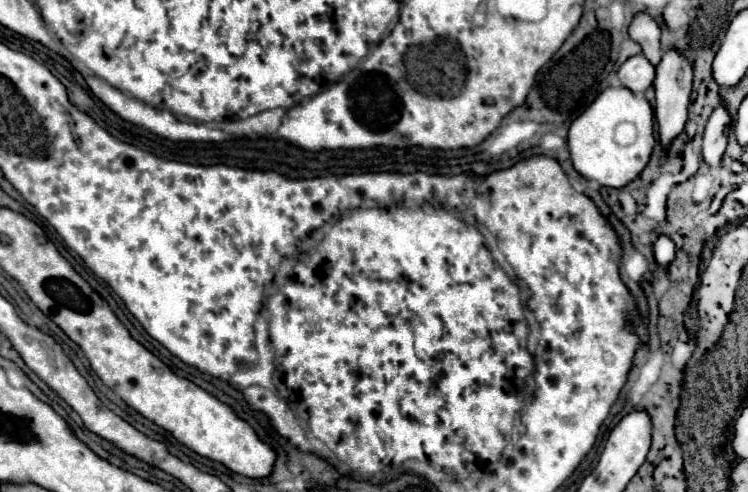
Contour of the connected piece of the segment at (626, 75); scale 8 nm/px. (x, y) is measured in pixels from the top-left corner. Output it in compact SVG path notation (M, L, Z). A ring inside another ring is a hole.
M645 56L629 58L617 72L621 86L629 88L633 94L645 92L655 80L655 68L645 60Z

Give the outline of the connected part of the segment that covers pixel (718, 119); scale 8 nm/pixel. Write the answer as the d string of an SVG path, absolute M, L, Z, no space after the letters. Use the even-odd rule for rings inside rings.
M715 108L715 112L711 114L711 118L709 118L707 126L705 126L705 134L703 134L703 160L711 168L721 164L721 158L723 158L725 146L727 146L729 124L731 124L731 118L725 112L725 108Z

